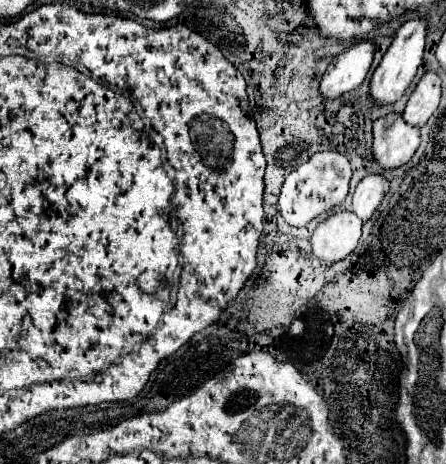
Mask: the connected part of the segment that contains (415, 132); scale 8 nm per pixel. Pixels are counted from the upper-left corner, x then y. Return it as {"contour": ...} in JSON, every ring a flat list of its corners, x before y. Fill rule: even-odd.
{"contour":[[387,114,373,122,373,154,383,168,397,168,411,160,419,146,419,128,403,122,401,114]]}

